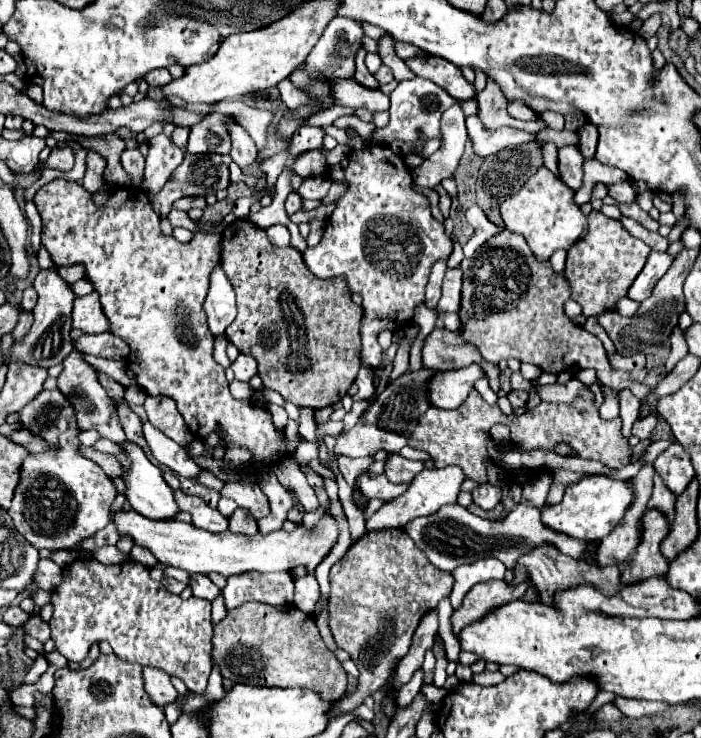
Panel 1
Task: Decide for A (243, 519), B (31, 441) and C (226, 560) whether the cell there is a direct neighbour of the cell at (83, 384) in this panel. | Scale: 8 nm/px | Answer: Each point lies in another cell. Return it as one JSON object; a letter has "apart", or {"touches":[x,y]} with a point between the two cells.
{"A":"apart","B":"apart","C":"apart"}

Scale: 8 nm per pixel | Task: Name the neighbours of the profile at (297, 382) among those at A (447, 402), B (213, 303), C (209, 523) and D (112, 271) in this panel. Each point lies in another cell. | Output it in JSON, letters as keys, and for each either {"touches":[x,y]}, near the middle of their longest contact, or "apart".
{"A":"apart","B":{"touches":[234,296]},"C":"apart","D":{"touches":[220,248]}}

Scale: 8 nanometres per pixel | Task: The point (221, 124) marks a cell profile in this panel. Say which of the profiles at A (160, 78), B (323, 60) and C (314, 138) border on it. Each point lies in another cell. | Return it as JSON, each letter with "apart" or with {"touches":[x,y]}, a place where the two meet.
{"A":"apart","B":"apart","C":"apart"}

